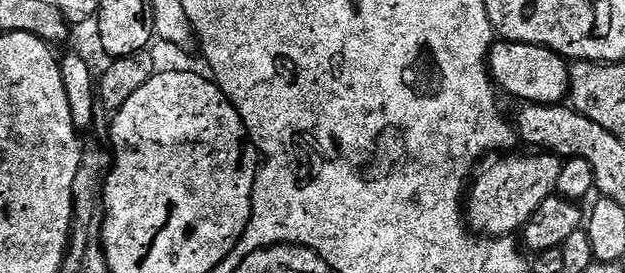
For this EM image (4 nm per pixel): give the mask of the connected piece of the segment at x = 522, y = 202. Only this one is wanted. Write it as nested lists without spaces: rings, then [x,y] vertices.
[[[503,154],[492,159],[495,161],[474,177],[466,193],[465,219],[471,231],[480,236],[507,238],[518,233],[541,206],[541,202],[545,202],[545,198],[552,196],[559,187],[563,169],[560,157],[554,154],[511,155],[515,154]]]

